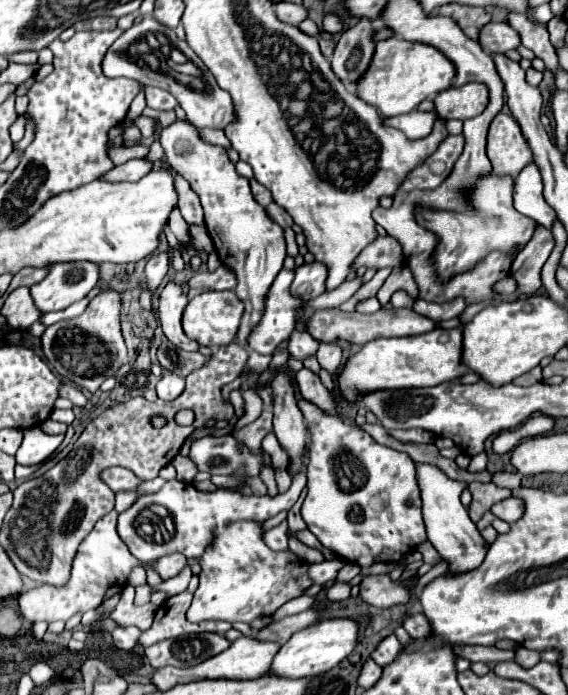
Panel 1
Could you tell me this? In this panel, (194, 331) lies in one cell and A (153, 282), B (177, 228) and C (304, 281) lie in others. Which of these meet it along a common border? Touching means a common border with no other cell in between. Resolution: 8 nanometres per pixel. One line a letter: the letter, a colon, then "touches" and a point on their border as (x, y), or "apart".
A: apart
B: apart
C: apart

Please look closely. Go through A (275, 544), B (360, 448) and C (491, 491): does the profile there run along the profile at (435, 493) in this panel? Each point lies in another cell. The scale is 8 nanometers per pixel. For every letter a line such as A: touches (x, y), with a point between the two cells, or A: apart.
A: apart
B: touches (421, 502)
C: touches (470, 517)

